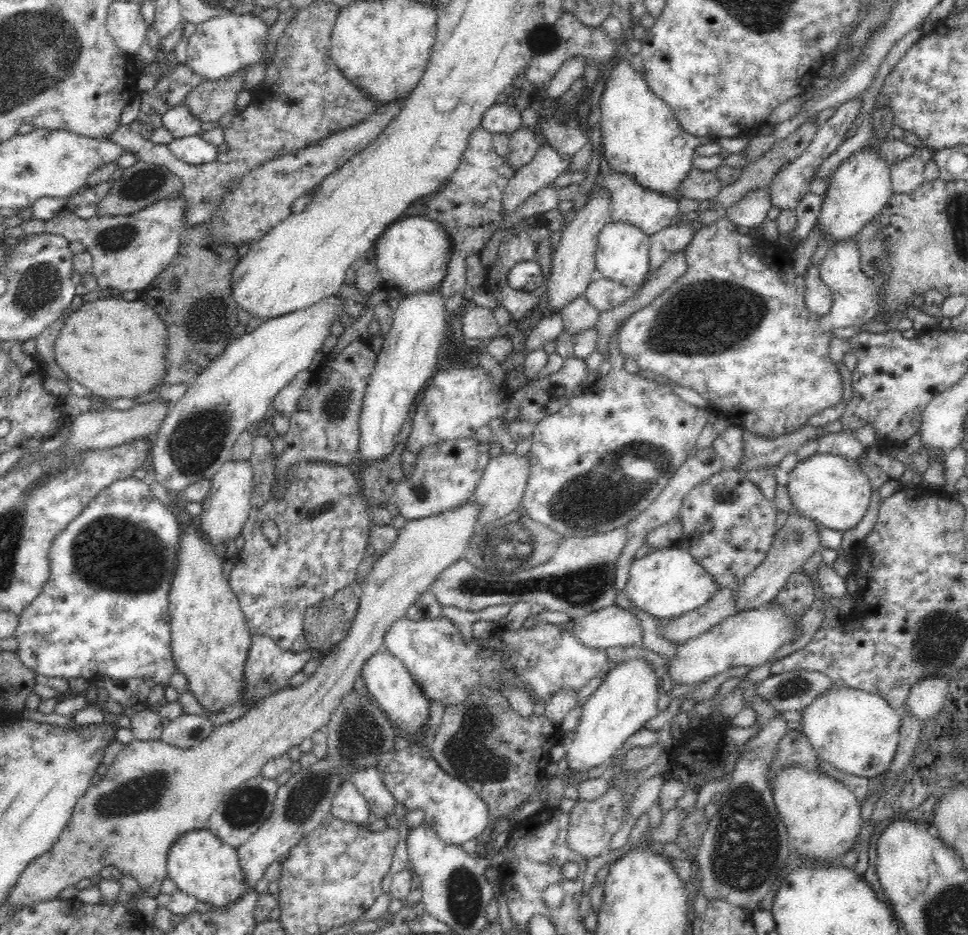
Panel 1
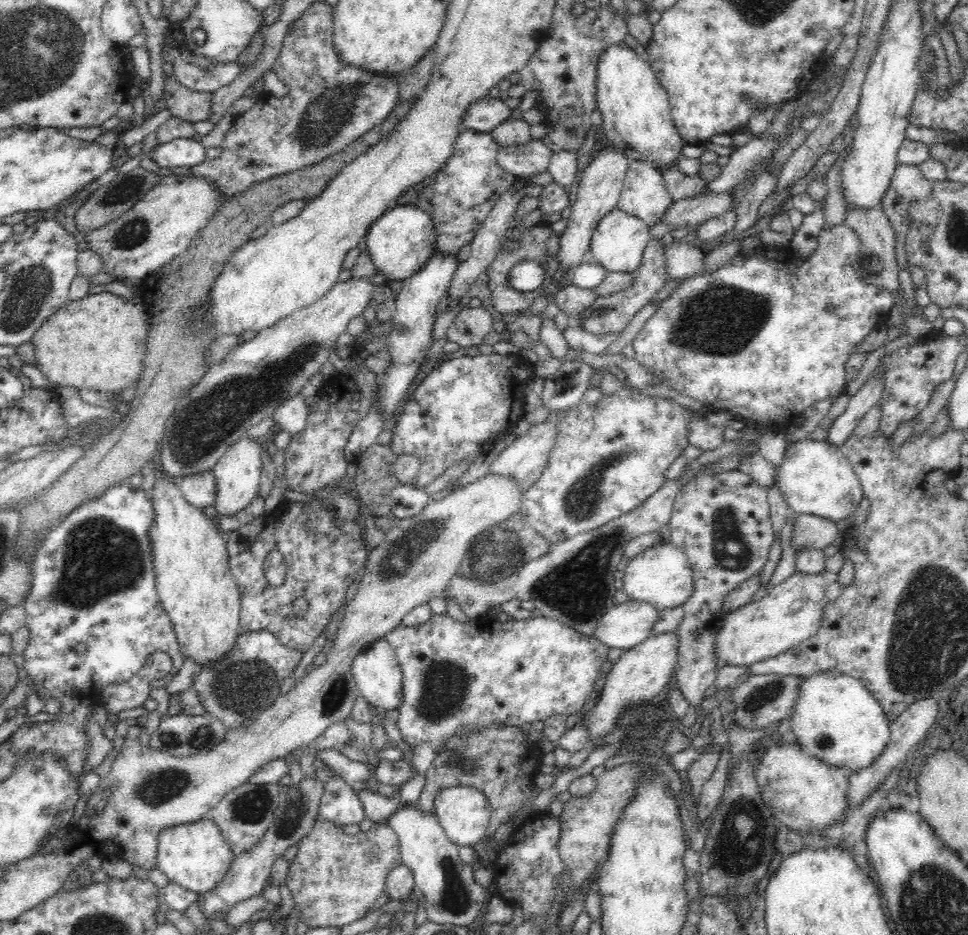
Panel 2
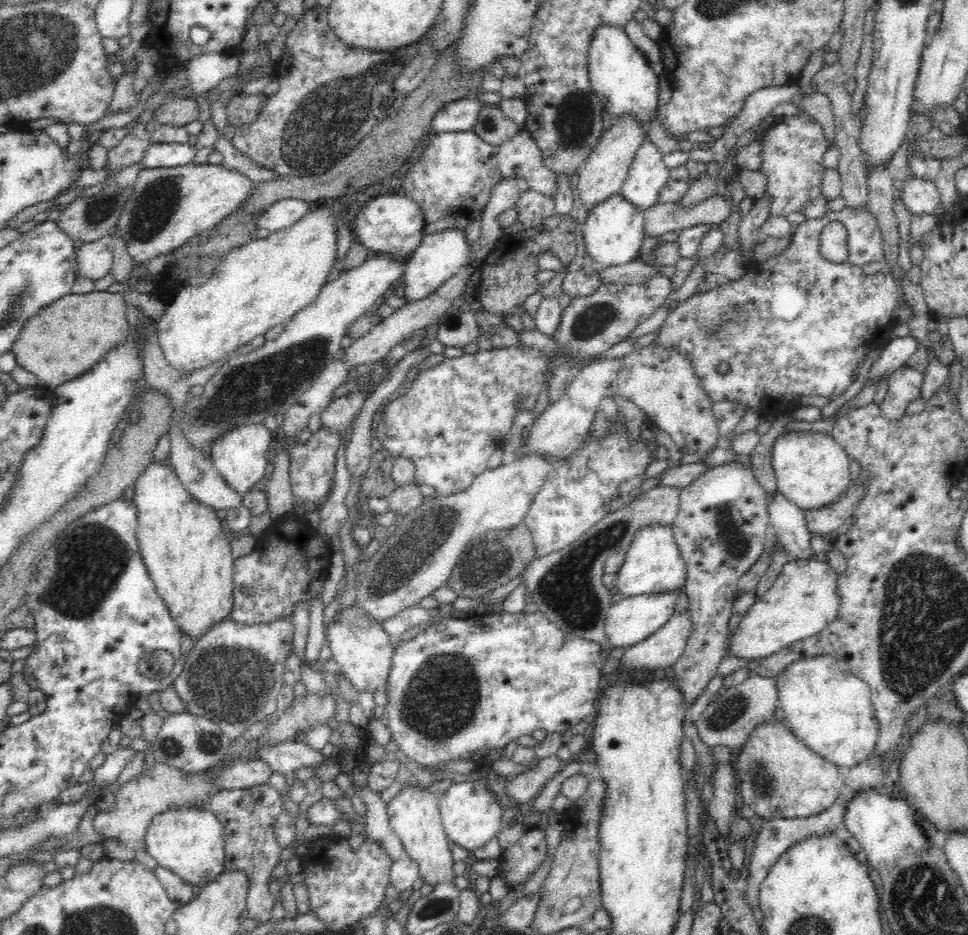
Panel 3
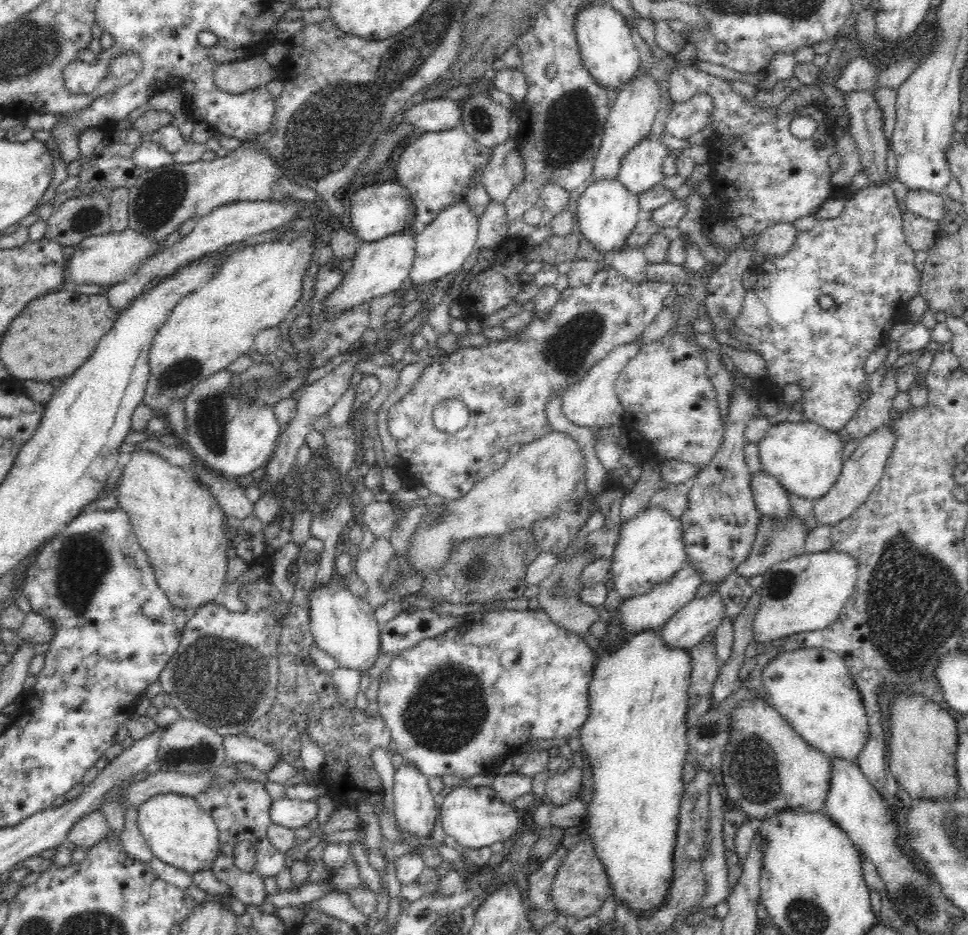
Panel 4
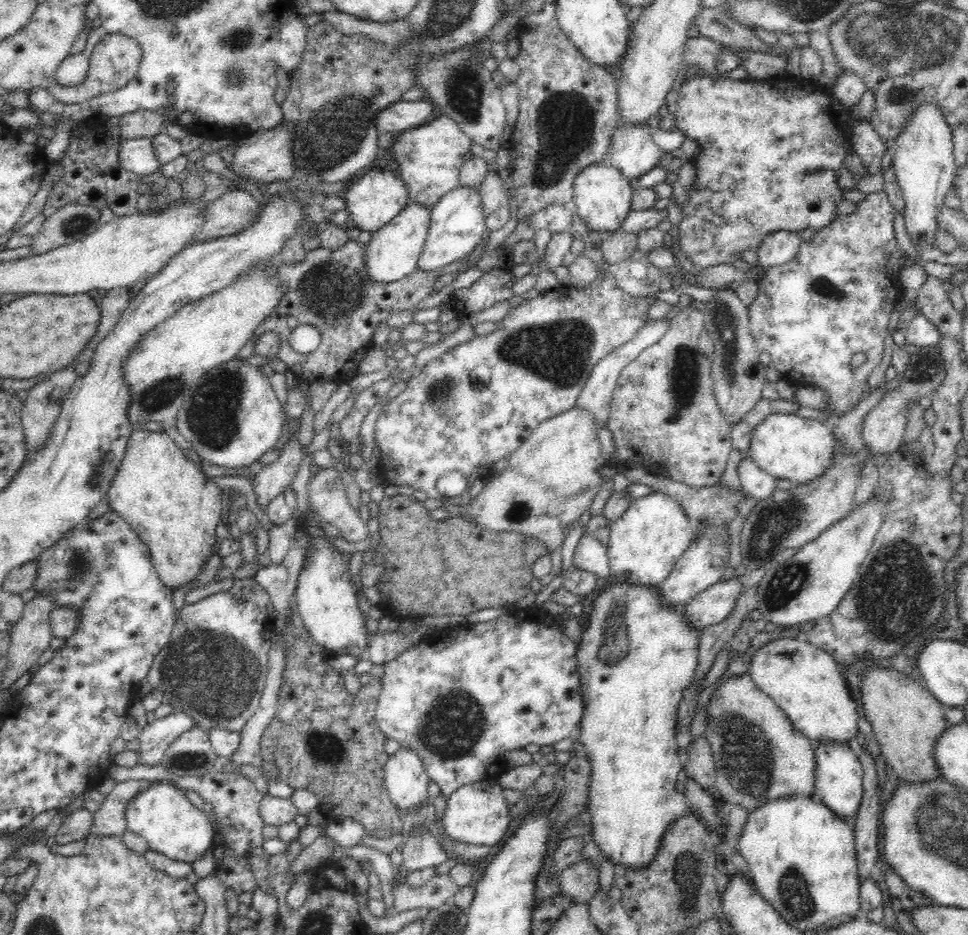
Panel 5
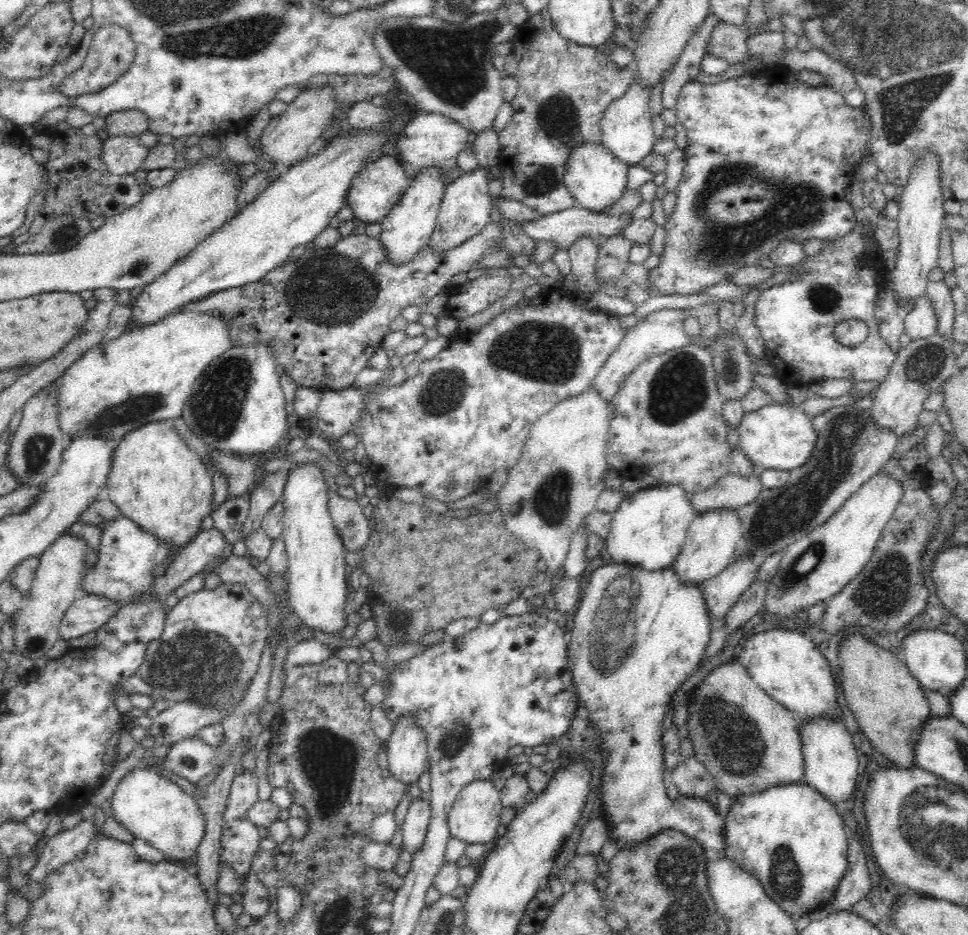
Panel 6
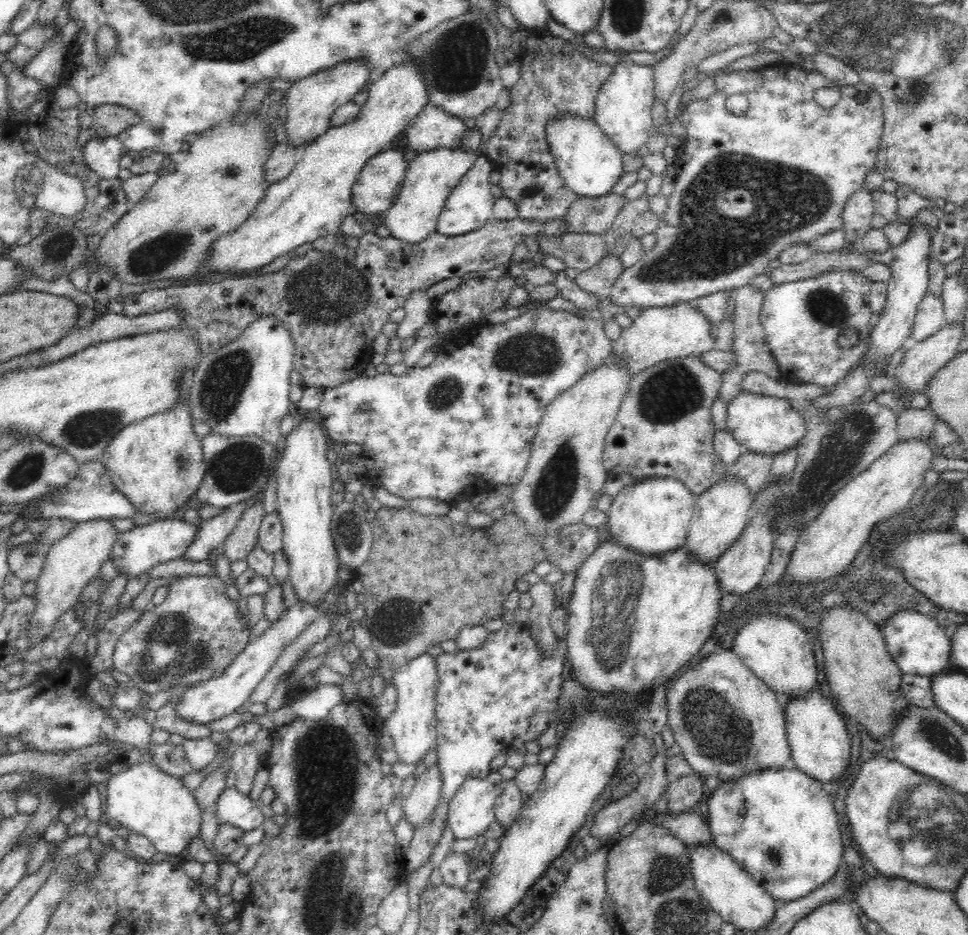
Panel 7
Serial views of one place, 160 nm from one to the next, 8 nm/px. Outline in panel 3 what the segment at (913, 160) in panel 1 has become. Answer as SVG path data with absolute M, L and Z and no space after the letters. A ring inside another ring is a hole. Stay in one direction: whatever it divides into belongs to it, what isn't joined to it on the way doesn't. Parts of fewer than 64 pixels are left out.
M908 176L907 179L902 191L906 208L918 216L936 214L941 206L941 197L935 182L925 182L914 176Z

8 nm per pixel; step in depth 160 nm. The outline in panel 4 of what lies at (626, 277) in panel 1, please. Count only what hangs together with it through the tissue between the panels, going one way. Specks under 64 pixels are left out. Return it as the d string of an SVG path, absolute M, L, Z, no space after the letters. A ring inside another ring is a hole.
M618 178L588 182L580 191L582 194L576 200L576 221L580 224L581 232L602 255L612 250L620 252L630 230L643 214L638 206L638 195L629 192Z

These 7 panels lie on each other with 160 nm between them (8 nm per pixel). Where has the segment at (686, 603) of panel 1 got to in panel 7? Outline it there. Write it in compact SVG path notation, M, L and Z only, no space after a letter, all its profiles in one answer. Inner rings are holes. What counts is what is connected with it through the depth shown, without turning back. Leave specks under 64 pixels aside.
M655 474L649 477L636 478L633 484L622 487L611 502L607 512L610 534L620 546L644 554L661 556L664 552L680 548L685 544L694 502L695 496L677 478L656 476Z

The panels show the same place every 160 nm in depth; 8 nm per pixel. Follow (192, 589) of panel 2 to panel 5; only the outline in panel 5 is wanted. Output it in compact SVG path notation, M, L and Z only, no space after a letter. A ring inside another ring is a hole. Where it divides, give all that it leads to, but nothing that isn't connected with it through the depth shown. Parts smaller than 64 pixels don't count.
M133 429L128 436L125 456L105 498L110 509L124 518L147 546L148 556L151 557L151 563L160 580L172 591L188 585L188 582L206 564L206 560L217 553L218 545L215 542L214 528L220 522L220 514L222 514L220 488L214 479L205 475L199 465L187 457L184 450L178 447L164 431Z

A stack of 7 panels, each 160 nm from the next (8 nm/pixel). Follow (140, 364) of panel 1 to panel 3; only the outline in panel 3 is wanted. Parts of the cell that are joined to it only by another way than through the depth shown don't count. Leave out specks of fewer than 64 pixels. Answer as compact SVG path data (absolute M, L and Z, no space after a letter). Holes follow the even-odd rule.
M92 291L84 294L66 294L48 306L40 308L32 320L28 318L18 334L18 338L12 344L10 351L14 354L16 365L24 370L32 372L37 378L37 387L46 390L54 390L58 386L74 380L76 376L90 370L106 352L108 348L122 344L126 336L130 334L130 326L126 321L126 302L123 293L110 293L109 291Z

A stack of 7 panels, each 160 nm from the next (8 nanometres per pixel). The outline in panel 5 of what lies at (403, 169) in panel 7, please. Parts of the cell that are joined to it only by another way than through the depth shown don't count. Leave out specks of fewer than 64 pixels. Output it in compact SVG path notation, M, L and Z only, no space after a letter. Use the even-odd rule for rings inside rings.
M386 168L373 169L362 174L348 186L345 201L351 224L362 228L362 230L376 232L378 228L382 228L386 222L390 222L408 204L409 195L398 171L394 172Z

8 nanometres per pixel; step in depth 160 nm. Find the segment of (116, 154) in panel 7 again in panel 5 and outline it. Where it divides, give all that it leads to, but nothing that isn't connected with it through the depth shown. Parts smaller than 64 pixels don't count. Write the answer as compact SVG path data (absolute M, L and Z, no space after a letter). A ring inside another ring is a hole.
M151 138L124 139L118 154L119 164L140 177L156 173L161 167L156 159Z

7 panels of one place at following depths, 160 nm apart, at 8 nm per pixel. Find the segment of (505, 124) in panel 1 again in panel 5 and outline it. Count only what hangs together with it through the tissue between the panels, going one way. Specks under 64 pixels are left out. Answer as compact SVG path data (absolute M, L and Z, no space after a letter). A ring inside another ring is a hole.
M398 101L392 102L386 109L380 110L375 115L375 126L379 132L399 134L422 124L438 114L430 101Z

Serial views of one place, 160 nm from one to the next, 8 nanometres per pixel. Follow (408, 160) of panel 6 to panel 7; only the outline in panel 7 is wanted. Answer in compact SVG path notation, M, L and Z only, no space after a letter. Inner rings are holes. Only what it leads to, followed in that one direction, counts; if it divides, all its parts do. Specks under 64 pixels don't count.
M426 103L405 131L406 142L417 154L439 147L459 148L467 130L462 119Z

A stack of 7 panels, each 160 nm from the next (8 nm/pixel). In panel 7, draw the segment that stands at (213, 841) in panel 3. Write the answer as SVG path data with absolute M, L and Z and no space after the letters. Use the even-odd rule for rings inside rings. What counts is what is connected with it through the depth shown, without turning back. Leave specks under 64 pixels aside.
M138 762L114 774L106 782L107 803L102 816L114 825L126 826L152 841L157 852L180 854L190 840L199 836L200 809L194 795L179 778L162 772L148 762Z

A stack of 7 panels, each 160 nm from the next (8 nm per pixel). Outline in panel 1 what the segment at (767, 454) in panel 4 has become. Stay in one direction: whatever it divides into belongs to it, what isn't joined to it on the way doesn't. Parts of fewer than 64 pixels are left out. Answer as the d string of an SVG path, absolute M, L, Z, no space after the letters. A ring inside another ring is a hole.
M816 452L798 460L783 476L783 482L795 511L832 530L844 531L858 524L871 501L872 490L866 474L856 460L838 454Z

